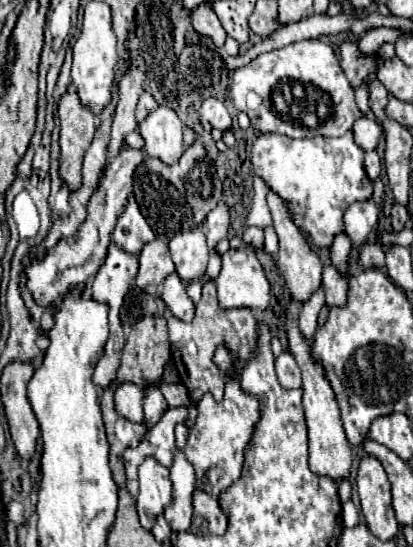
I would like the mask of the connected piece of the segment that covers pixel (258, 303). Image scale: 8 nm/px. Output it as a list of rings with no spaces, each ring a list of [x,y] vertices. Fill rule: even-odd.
[[[252,246],[230,248],[222,256],[222,270],[214,280],[218,288],[218,300],[222,308],[250,308],[250,310],[266,310],[270,306],[270,282],[266,272],[254,252]]]

